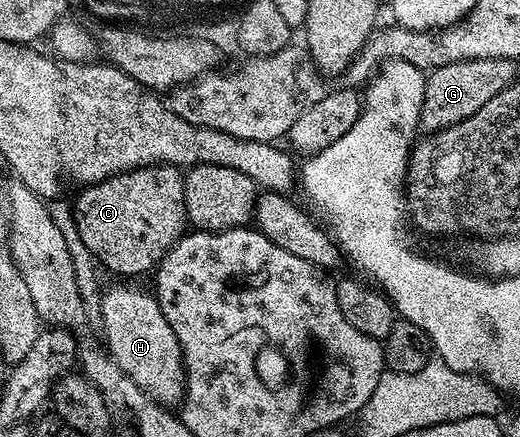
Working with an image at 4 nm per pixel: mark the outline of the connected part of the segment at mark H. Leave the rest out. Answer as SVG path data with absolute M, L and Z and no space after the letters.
M118 285L102 293L102 303L100 334L106 340L104 349L110 360L131 377L151 401L163 407L177 406L184 397L186 366L182 363L180 343L168 319L164 319L164 311L160 311L158 298L150 291L141 293L138 289Z

